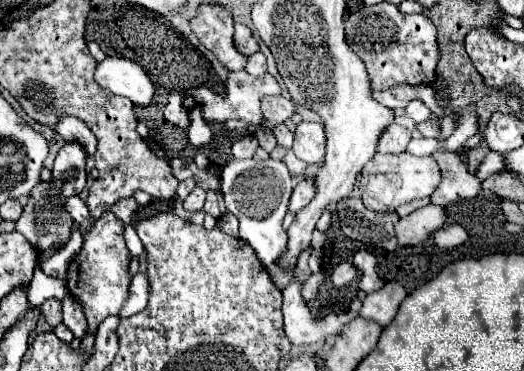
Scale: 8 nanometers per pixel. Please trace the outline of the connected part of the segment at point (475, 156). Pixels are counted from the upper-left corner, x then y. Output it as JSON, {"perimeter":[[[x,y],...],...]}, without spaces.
{"perimeter":[[[480,144],[480,146],[476,146],[476,148],[472,148],[472,150],[468,152],[468,170],[470,170],[470,174],[476,174],[478,164],[484,160],[484,156],[486,156],[488,152],[490,152],[490,150],[488,150],[484,144]]]}

